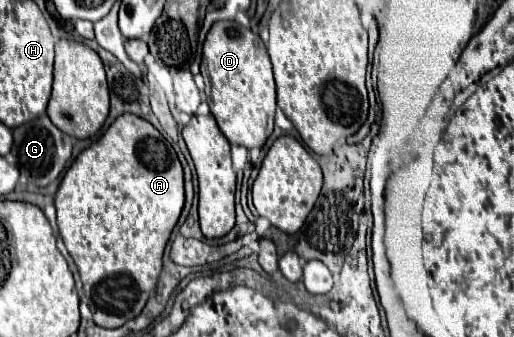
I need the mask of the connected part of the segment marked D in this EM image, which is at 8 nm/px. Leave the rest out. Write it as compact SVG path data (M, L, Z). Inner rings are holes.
M216 22L210 28L210 34L206 36L202 48L200 73L204 78L204 92L208 99L210 112L222 134L228 138L230 144L240 144L250 148L260 148L268 140L268 136L274 130L274 112L276 112L276 86L272 78L272 64L266 52L264 42L258 34L254 34L250 28L240 26L238 22Z

